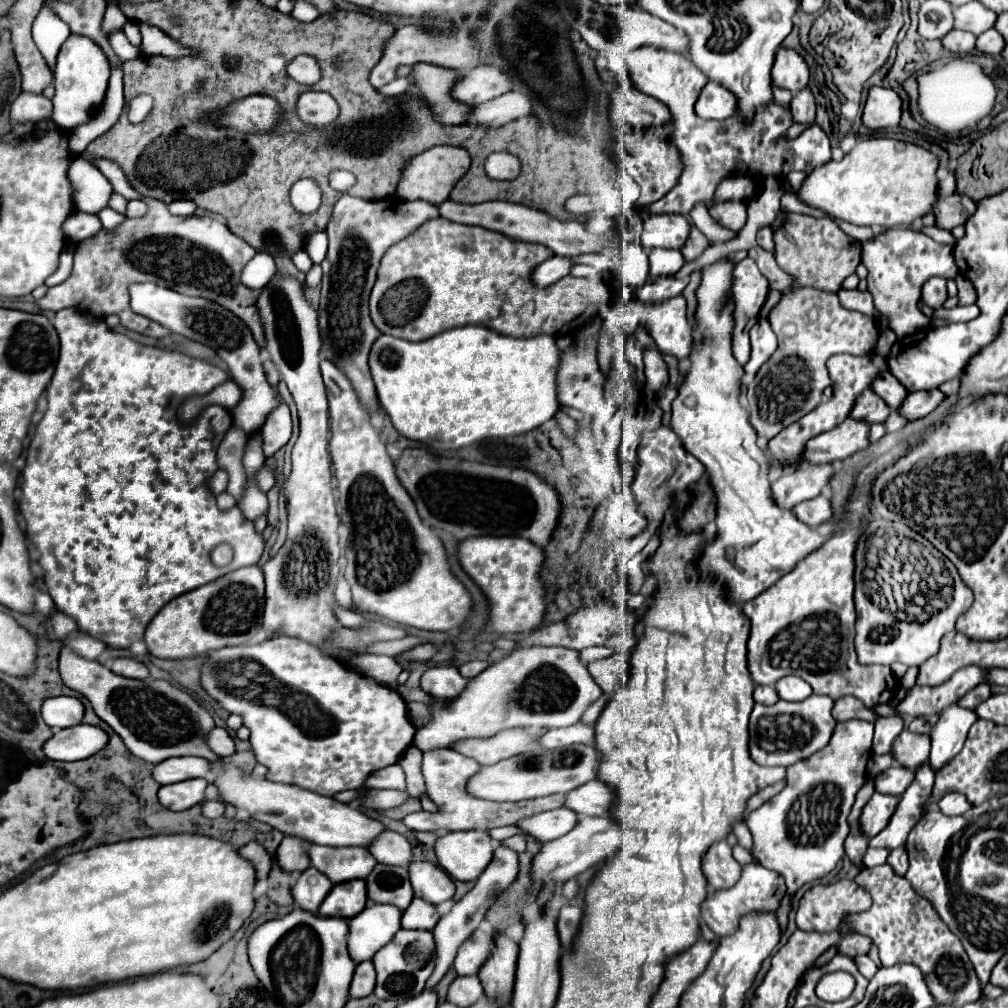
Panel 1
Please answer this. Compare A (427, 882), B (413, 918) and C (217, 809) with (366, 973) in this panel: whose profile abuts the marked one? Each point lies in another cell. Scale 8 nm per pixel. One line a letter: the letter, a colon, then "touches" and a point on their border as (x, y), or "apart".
A: apart
B: apart
C: apart

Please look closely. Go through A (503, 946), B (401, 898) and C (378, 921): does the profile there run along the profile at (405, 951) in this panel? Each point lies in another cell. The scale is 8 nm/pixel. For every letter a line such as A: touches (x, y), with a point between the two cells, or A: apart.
A: apart
B: apart
C: touches (386, 944)

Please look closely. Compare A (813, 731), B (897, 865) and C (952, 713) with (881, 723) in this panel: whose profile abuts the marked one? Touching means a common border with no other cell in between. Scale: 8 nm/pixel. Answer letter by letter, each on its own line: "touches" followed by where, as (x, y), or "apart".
A: apart
B: apart
C: apart

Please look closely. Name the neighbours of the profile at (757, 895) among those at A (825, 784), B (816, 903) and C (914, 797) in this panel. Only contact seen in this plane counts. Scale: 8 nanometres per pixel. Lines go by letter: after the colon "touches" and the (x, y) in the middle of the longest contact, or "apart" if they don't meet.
A: touches (774, 871)
B: apart
C: apart

